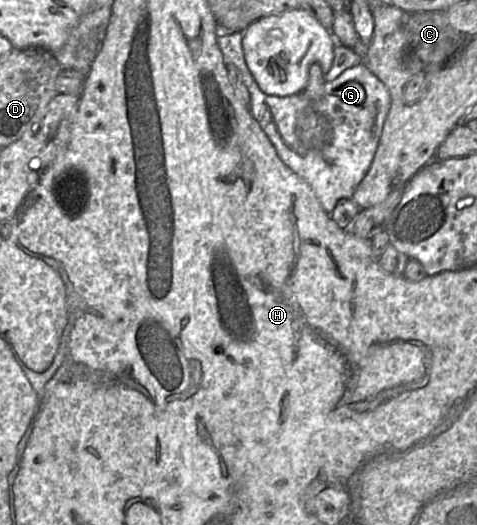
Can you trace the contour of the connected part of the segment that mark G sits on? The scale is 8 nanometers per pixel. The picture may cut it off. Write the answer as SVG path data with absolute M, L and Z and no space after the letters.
M243 32L218 33L217 44L225 64L233 64L239 69L250 93L249 110L275 147L281 160L310 185L323 209L330 215L340 199L352 198L372 163L391 107L389 90L362 61L346 69L335 80L327 82L325 94L319 99L309 98L303 91L288 96L266 94L259 88L246 64L242 39Z

